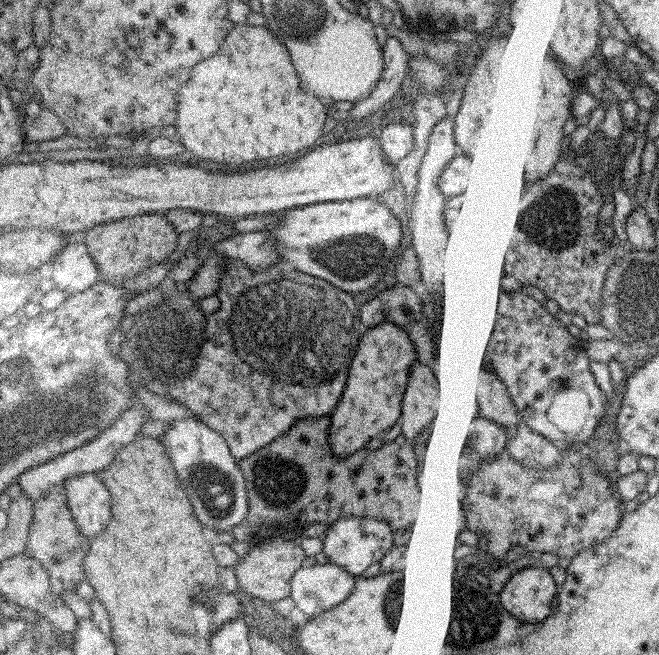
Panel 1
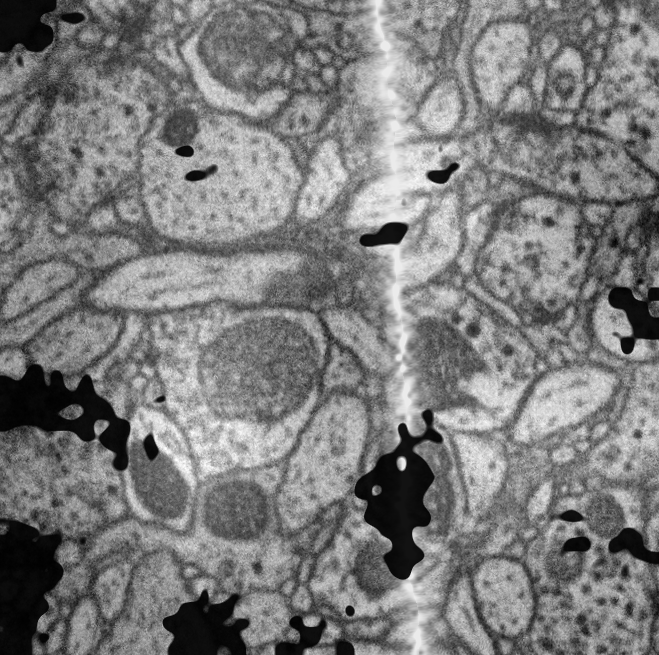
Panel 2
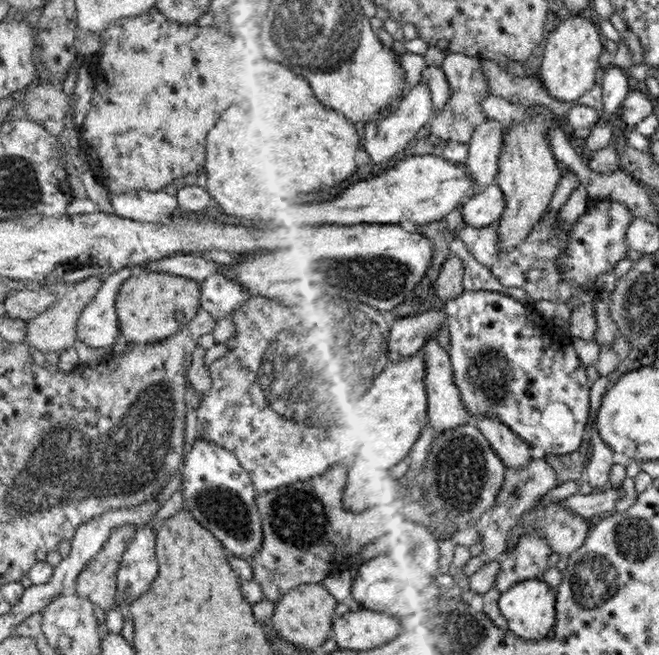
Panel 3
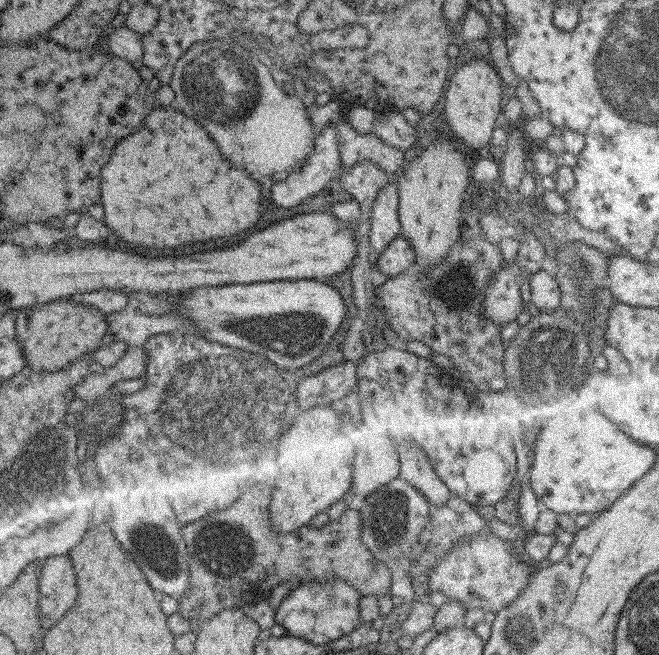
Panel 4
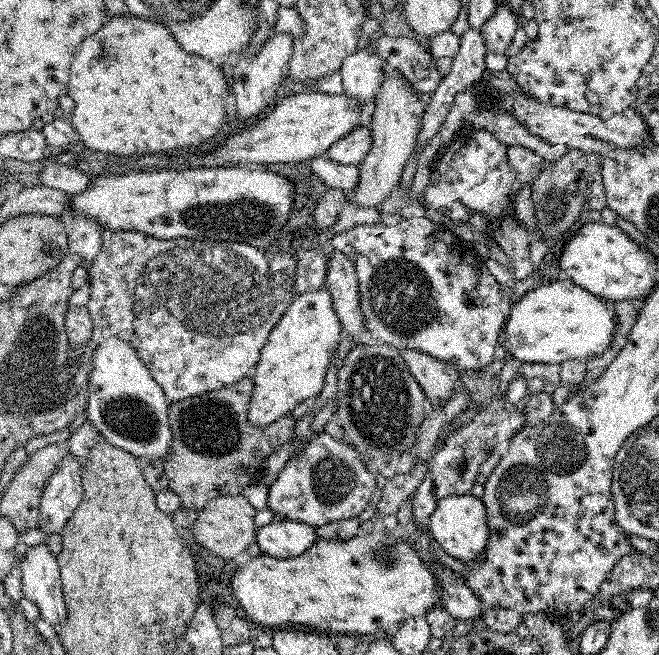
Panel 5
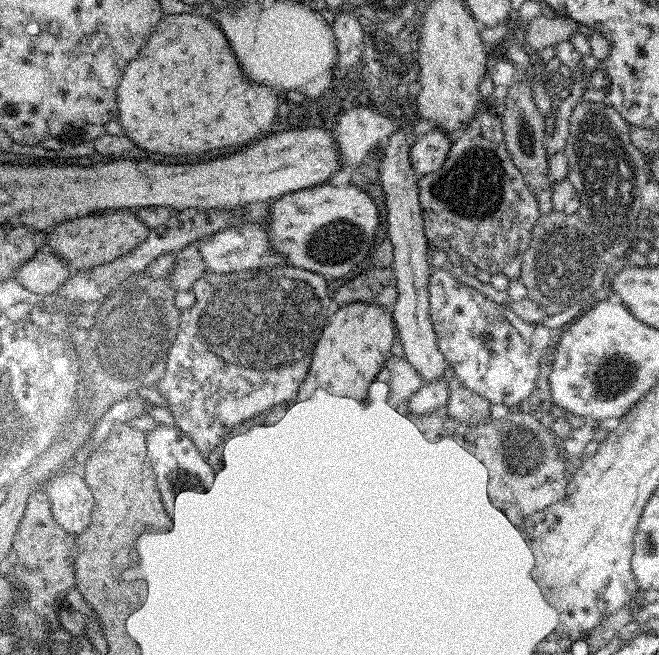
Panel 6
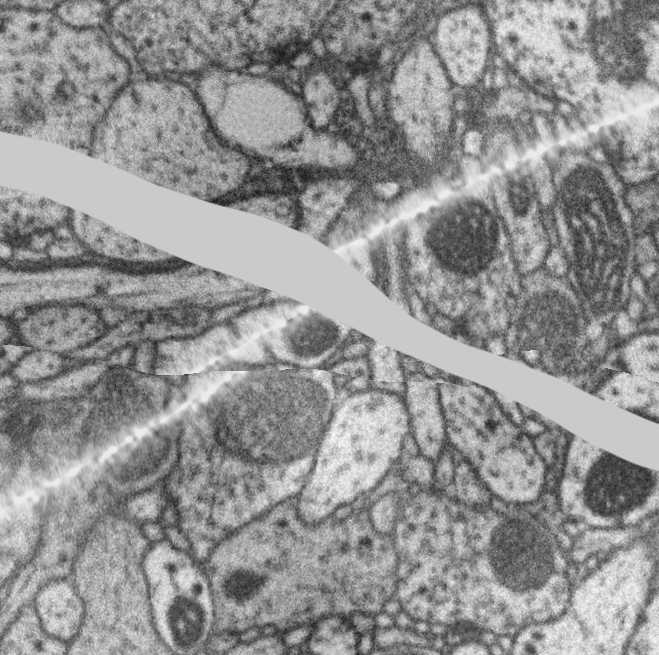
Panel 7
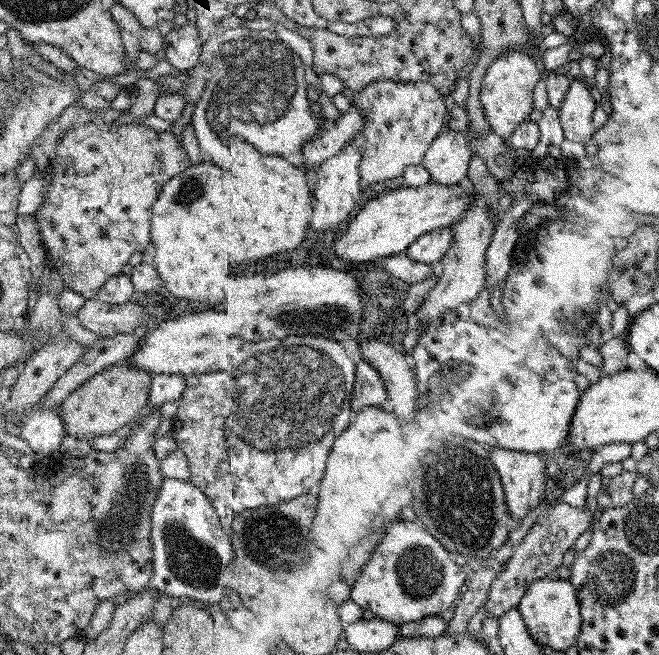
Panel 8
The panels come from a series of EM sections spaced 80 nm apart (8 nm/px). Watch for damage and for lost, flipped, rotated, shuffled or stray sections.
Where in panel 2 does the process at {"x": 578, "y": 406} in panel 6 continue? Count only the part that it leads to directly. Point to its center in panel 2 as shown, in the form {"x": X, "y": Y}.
{"x": 565, "y": 397}

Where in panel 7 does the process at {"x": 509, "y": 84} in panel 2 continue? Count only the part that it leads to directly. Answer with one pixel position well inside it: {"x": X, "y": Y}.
{"x": 462, "y": 38}

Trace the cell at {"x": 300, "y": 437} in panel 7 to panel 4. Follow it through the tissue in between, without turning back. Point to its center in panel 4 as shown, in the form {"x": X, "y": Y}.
{"x": 208, "y": 417}

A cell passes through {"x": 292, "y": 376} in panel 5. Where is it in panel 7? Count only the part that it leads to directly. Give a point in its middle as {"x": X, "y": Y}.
{"x": 362, "y": 441}

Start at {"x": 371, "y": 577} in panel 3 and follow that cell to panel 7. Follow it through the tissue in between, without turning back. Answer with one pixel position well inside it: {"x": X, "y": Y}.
{"x": 333, "y": 640}

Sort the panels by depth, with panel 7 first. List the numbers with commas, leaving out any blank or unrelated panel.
7, 6, 1, 4, 3, 5, 8, 2

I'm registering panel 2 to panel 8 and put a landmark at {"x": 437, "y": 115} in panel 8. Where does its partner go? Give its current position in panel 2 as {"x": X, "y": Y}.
{"x": 426, "y": 75}

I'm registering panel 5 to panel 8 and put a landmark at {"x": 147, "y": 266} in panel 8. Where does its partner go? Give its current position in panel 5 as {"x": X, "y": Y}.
{"x": 63, "y": 124}

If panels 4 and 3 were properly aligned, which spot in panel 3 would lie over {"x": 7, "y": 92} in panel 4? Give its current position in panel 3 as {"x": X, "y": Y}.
{"x": 111, "y": 56}

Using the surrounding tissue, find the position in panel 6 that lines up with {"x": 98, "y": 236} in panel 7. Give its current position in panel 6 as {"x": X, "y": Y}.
{"x": 147, "y": 127}

